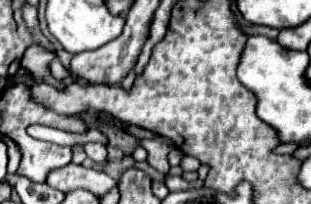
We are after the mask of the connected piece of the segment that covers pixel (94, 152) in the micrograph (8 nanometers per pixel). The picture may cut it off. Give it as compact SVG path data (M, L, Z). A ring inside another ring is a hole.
M86 144L84 146L84 150L86 150L86 154L88 154L88 158L92 158L94 162L104 162L106 160L106 146L104 144Z

